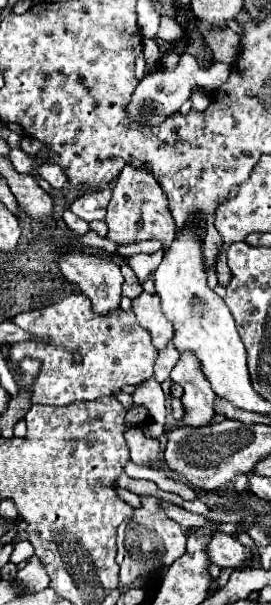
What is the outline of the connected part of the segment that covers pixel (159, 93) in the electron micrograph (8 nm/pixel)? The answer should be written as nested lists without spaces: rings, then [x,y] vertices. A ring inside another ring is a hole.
[[[184,53],[180,57],[180,63],[182,67],[176,67],[174,71],[168,71],[168,73],[162,73],[162,71],[156,71],[156,73],[150,73],[146,75],[138,87],[134,89],[132,93],[132,99],[130,103],[126,105],[126,115],[130,121],[134,123],[140,123],[140,125],[160,125],[166,117],[172,117],[174,113],[178,113],[178,109],[182,107],[184,101],[190,99],[190,93],[194,87],[208,87],[208,89],[218,89],[220,85],[224,85],[224,81],[228,79],[230,75],[230,65],[228,63],[220,63],[220,61],[214,61],[210,65],[210,69],[202,69],[198,65],[198,61],[190,55],[190,53]]]

